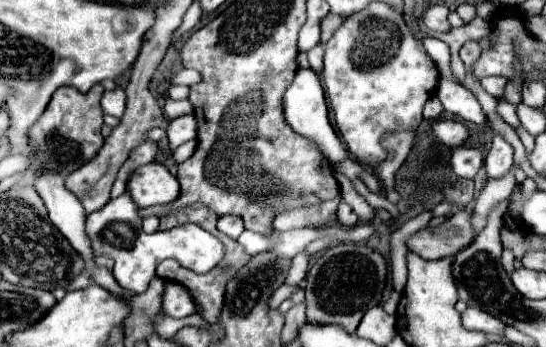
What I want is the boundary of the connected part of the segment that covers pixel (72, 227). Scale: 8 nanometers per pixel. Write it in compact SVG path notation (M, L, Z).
M48 173L48 175L38 175L34 187L36 187L38 195L42 197L42 201L44 201L46 209L48 209L50 221L52 221L52 223L58 227L58 231L70 241L70 245L74 247L74 251L78 253L78 257L82 257L82 261L84 261L84 273L88 273L88 277L90 277L96 285L104 287L106 291L114 293L116 297L128 299L128 293L114 281L112 271L106 269L106 267L98 267L98 265L94 263L94 251L92 251L92 245L90 245L90 237L86 235L86 217L88 217L88 213L86 213L84 205L78 201L78 197L74 197L74 193L70 193L70 191L66 189L64 177L58 175L58 173L52 173L52 175L50 175L50 173Z

